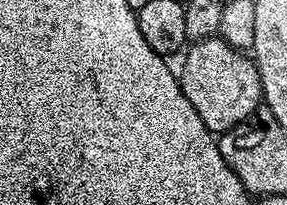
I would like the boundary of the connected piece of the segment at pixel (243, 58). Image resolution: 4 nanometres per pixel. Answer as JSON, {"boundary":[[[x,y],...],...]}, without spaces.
{"boundary":[[[213,38],[195,41],[183,56],[184,65],[178,68],[182,94],[190,98],[190,106],[198,110],[198,118],[202,118],[202,122],[206,122],[214,134],[230,131],[261,107],[264,91],[256,62],[251,55],[230,46],[222,39]]]}

